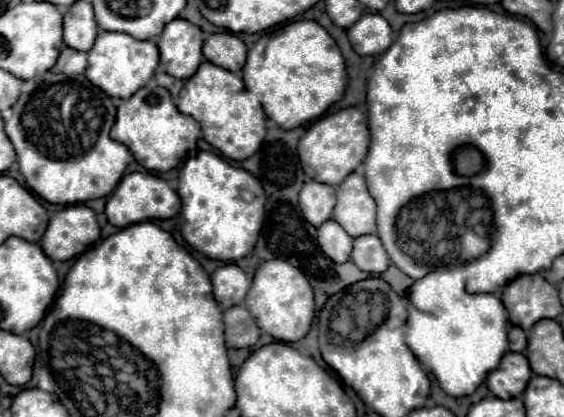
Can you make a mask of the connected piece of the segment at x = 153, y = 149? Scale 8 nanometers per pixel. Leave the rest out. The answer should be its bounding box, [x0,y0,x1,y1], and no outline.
[111,87,201,171]

